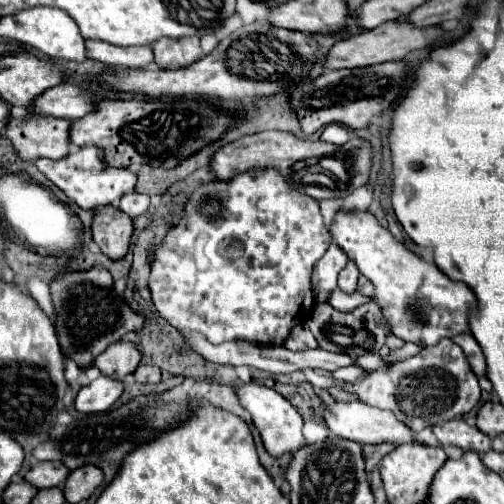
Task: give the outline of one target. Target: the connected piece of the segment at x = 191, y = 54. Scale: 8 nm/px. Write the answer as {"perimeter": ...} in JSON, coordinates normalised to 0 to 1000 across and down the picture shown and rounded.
{"perimeter":[[[373,73],[369,81],[313,81],[313,89],[302,89],[310,129],[317,137],[333,137],[337,129],[373,133],[385,121],[401,113],[401,93],[393,73]]]}

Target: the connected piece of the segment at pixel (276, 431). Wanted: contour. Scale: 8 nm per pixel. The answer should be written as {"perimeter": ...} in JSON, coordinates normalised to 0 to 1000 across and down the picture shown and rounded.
{"perimeter":[[[484,760],[468,772],[476,804],[484,812],[492,812],[492,819],[500,823],[504,843],[512,847],[524,887],[540,907],[560,907],[563,899],[587,899],[591,891],[599,891],[607,883],[607,871],[599,863],[599,843],[603,831],[595,827],[595,819],[579,808],[579,800],[571,792],[563,792],[556,780],[548,780],[536,768],[520,768],[508,760]]]}

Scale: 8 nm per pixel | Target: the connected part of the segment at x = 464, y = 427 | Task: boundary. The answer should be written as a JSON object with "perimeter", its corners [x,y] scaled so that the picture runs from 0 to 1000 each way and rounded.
{"perimeter":[[[897,831],[877,843],[861,843],[857,855],[877,883],[893,879],[921,895],[933,895],[933,891],[937,895],[972,895],[976,891],[972,867],[960,863],[944,847],[933,847],[921,831]]]}

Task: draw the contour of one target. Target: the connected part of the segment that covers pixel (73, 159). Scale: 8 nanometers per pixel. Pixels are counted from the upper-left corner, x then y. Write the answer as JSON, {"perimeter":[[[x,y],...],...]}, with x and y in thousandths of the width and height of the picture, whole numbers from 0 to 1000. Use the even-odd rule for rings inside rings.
{"perimeter":[[[188,290],[159,292],[155,300],[143,300],[115,319],[75,315],[71,331],[163,415],[190,415],[202,407],[222,407],[242,387],[270,379],[270,347],[254,335],[214,331]]]}

